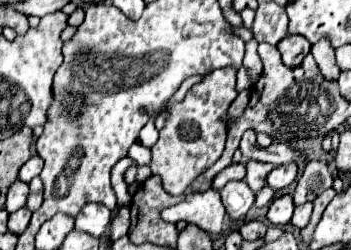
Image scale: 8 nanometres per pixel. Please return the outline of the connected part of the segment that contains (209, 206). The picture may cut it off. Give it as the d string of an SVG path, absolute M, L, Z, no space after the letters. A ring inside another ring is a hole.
M210 188L200 194L188 194L182 202L164 208L162 218L166 222L190 222L202 228L208 234L220 234L224 230L224 216L226 208L220 200L218 190Z

